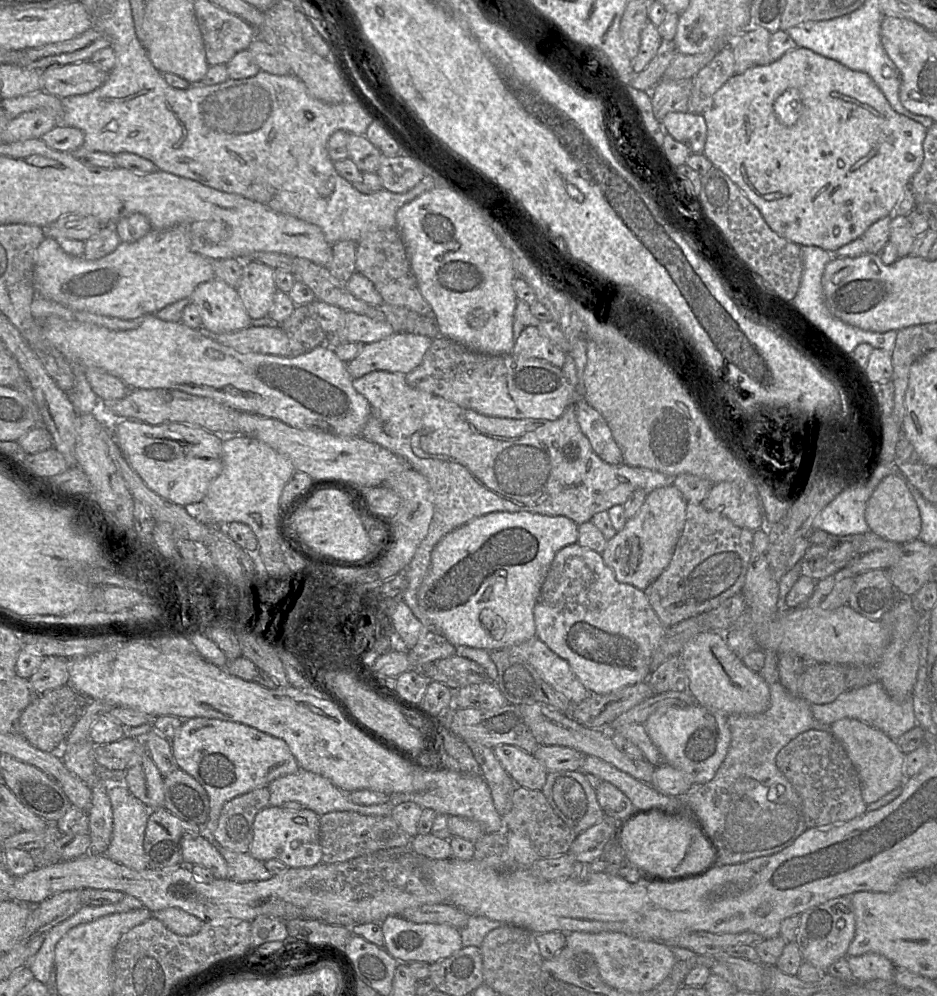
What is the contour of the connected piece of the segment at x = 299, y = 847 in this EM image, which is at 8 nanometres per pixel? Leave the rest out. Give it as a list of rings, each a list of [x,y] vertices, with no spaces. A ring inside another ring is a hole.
[[[267,806],[260,810],[253,821],[253,839],[249,854],[257,860],[276,859],[288,868],[313,867],[322,862],[319,816],[310,809],[299,811]]]

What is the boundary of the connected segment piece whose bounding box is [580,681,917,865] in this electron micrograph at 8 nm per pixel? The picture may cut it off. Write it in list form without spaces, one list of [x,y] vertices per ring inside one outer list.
[[[879,681],[848,690],[827,704],[810,704],[801,696],[790,694],[780,682],[768,685],[768,709],[755,715],[728,716],[731,742],[724,761],[711,781],[695,785],[687,793],[678,796],[664,795],[652,785],[639,781],[594,756],[585,756],[580,770],[615,785],[636,809],[659,808],[666,813],[701,823],[719,848],[721,865],[744,863],[780,852],[792,845],[808,829],[802,800],[776,765],[776,757],[782,748],[808,730],[830,731],[832,723],[844,718],[862,721],[893,740],[917,726],[917,721],[912,696],[896,701],[887,694]]]

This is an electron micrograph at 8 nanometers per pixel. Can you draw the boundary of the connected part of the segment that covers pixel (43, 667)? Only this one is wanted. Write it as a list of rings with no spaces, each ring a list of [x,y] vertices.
[[[49,656],[45,657],[28,679],[35,694],[40,695],[58,687],[66,686],[69,679],[68,658]]]

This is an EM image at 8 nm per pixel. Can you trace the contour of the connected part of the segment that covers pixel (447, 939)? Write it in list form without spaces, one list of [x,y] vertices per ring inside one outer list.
[[[388,916],[381,927],[386,951],[399,962],[424,961],[433,964],[463,948],[460,929],[448,924],[414,923],[401,916]]]

